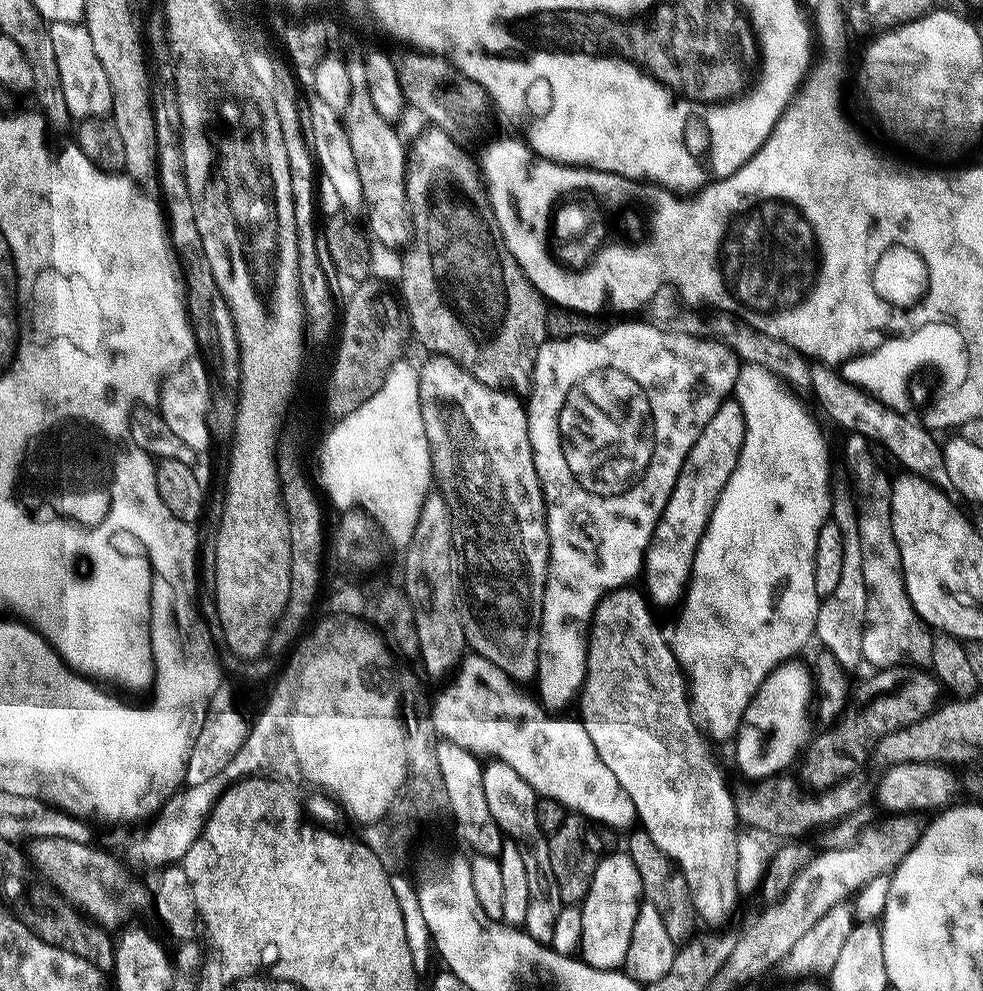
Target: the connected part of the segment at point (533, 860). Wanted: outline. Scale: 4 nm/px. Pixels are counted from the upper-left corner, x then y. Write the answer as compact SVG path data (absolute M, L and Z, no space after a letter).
M495 758L489 759L487 763L483 765L482 790L486 793L490 814L494 814L494 822L498 822L500 831L522 856L522 867L526 870L530 907L526 909L523 931L538 941L551 941L555 920L559 916L562 905L556 879L550 866L548 836L538 826L536 791L526 782L526 778L522 778L522 774L518 774L518 770L514 770L514 766L506 766L506 762Z

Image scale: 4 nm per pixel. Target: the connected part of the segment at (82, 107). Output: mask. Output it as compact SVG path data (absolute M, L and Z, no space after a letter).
M58 22L48 24L48 33L50 42L54 42L56 73L69 117L76 122L107 117L112 111L110 82L106 79L106 70L102 70L102 62L98 62L98 54L94 54L94 42L88 31L77 24Z

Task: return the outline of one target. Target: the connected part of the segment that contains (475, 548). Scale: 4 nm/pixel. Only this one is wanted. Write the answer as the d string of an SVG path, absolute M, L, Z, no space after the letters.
M433 355L419 369L420 385L418 386L418 398L422 410L422 426L426 430L428 449L432 455L432 470L438 490L446 498L450 506L450 518L452 519L452 533L454 534L454 546L456 558L460 565L460 579L462 581L462 611L460 620L464 624L464 633L468 648L473 653L489 660L504 670L513 682L520 680L535 681L538 670L538 658L540 651L540 627L542 626L542 614L544 613L544 587L548 581L548 525L546 523L546 509L544 507L544 491L540 485L540 479L534 466L532 447L530 446L530 434L528 433L528 413L525 405L520 404L513 395L502 390L487 388L486 385L473 379L463 368L458 367L452 360L443 356Z

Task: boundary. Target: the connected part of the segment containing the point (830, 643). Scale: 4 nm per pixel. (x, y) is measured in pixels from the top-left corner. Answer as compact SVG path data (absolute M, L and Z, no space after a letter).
M851 495L836 496L832 501L831 523L842 530L842 575L838 577L838 586L834 594L820 601L816 619L815 639L821 640L822 648L833 654L844 670L850 670L862 660L862 634L866 618L866 578L862 578L862 546L858 543L858 522L856 507Z

